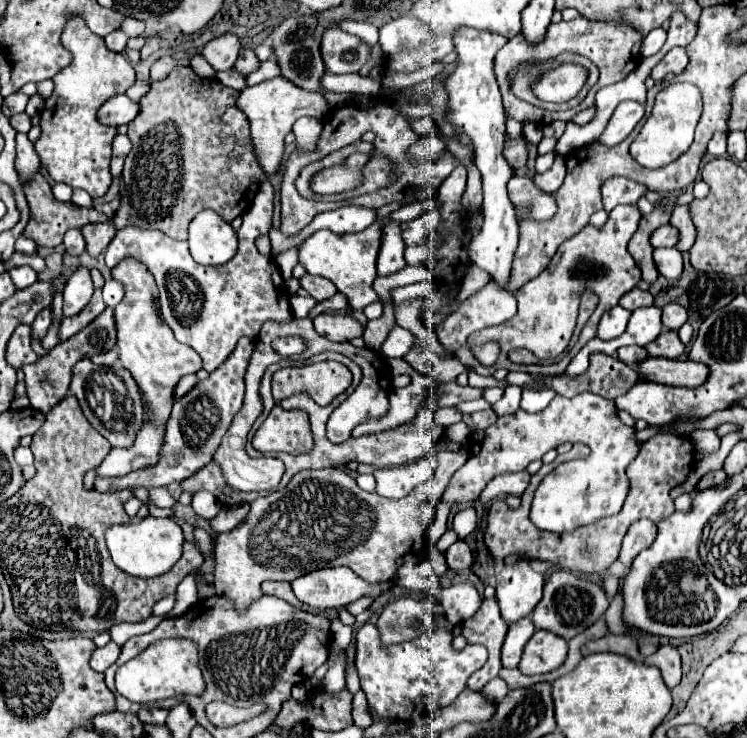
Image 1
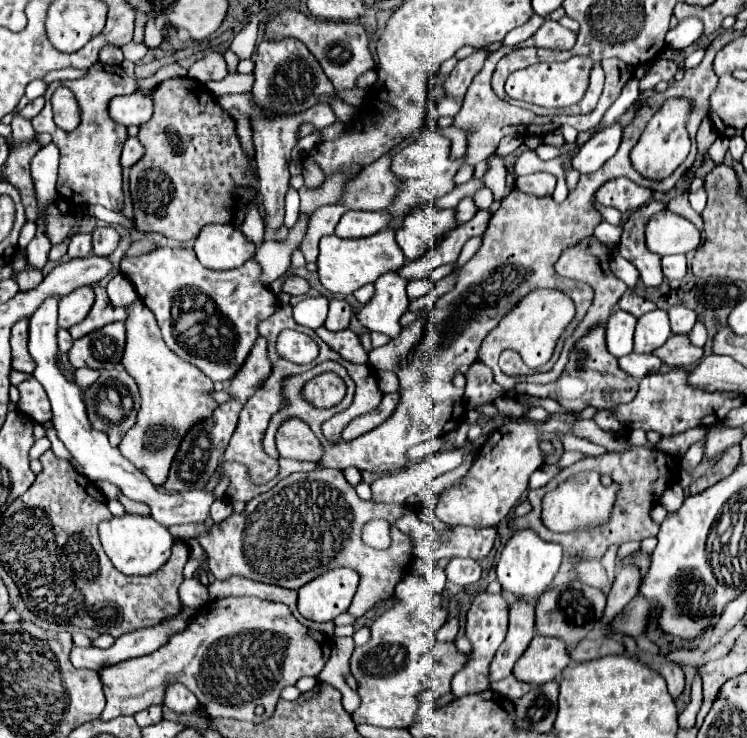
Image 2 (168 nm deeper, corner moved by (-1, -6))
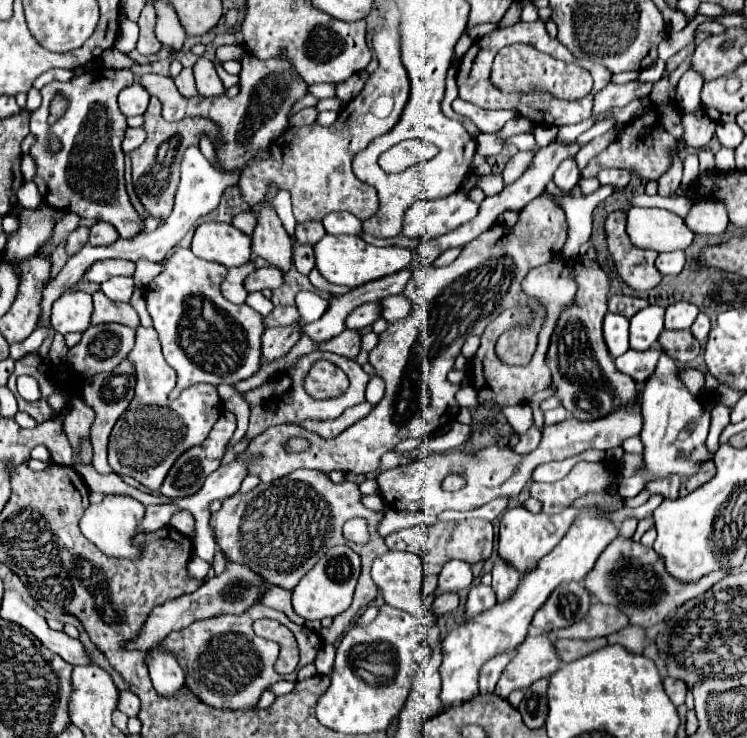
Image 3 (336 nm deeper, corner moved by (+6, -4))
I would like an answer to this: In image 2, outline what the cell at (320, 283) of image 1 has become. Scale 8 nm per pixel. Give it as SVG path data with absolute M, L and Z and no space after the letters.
M292 276L284 282L284 292L288 292L290 296L304 296L310 290L310 282L302 276Z

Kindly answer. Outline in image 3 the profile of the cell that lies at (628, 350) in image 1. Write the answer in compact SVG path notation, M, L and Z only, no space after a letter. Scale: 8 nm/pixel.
M649 348L643 352L637 350L627 350L623 356L615 358L615 366L629 374L637 384L643 384L645 378L649 378L649 374L653 374L657 360L659 360L661 350L659 348Z

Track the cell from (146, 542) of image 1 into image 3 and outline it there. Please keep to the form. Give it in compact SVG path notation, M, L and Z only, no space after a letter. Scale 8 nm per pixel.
M105 494L99 504L91 504L83 516L81 516L81 532L87 540L91 540L101 552L107 556L117 558L135 558L141 554L141 550L133 544L133 536L137 536L137 524L141 522L145 514L145 506L131 498L131 496L117 496L117 494Z

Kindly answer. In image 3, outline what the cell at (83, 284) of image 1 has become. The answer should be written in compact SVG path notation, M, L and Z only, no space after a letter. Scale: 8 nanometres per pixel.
M77 290L65 292L53 304L51 326L59 334L69 334L69 332L83 334L91 326L91 312L93 312L91 294Z

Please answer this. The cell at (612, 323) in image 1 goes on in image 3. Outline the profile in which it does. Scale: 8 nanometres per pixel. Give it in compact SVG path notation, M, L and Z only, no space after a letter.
M607 312L605 314L605 320L603 320L603 336L605 336L605 342L607 342L607 348L609 348L609 354L613 358L625 354L629 350L629 320L619 316L619 314L611 314Z

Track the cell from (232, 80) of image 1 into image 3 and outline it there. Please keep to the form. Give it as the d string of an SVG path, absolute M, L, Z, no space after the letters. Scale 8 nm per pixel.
M224 45L219 47L216 51L216 57L220 62L228 60L241 61L244 55L245 51L242 46Z

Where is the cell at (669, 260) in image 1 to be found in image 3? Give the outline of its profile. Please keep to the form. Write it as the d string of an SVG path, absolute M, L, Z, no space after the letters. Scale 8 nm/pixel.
M677 250L677 252L663 252L659 254L659 258L655 260L655 266L661 274L679 274L685 266L685 252Z

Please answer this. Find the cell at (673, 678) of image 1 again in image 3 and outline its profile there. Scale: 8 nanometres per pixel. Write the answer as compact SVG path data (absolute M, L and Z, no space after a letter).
M663 678L663 684L665 684L665 692L667 696L671 698L671 702L675 706L681 706L685 702L685 696L687 696L687 686L685 682L681 680L675 680L675 678Z

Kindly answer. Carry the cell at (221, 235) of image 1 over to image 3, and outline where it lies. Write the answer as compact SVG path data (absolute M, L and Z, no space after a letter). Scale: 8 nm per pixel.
M207 222L197 226L191 250L197 258L213 260L227 268L243 266L251 260L251 236L233 224Z

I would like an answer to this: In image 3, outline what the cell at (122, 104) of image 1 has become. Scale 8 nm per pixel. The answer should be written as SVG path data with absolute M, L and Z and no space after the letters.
M139 82L121 90L121 94L119 94L119 108L127 118L145 114L147 104L149 104L149 92L143 90L143 86Z

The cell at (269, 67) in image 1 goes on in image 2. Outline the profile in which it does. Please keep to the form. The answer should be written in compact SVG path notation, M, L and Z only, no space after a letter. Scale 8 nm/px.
M228 74L220 82L206 82L206 88L216 96L250 94L252 86L254 86L254 74Z

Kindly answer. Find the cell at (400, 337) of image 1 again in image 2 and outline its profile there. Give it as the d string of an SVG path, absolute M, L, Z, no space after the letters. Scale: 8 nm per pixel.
M398 270L384 272L384 276L374 282L376 298L364 304L358 312L360 324L370 332L382 332L392 340L398 338L402 332L400 316L408 310L406 284L408 280L404 280Z

